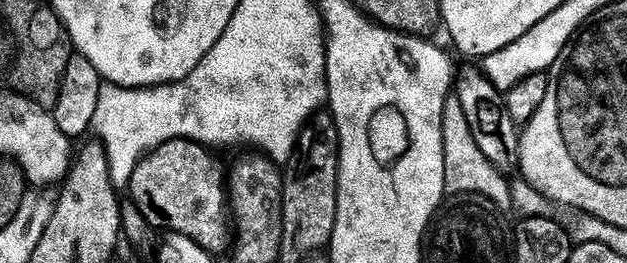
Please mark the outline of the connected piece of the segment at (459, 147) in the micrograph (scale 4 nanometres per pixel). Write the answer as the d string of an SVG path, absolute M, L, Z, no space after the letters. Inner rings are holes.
M450 96L445 102L443 108L443 124L441 125L443 132L443 160L445 161L445 188L450 195L459 194L478 194L487 199L491 204L495 204L498 210L508 212L514 209L515 194L511 189L509 191L510 182L502 175L489 160L487 156L483 156L483 152L479 152L479 144L475 144L475 136L471 136L471 127L467 124L467 115L463 112L463 104L459 104L459 100L455 96Z

